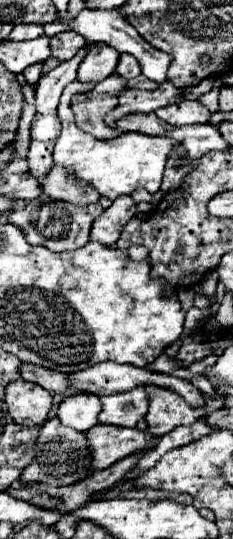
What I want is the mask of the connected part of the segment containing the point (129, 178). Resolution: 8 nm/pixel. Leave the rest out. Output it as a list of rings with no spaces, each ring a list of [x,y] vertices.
[[[71,82],[63,91],[58,106],[58,116],[61,122],[61,134],[53,158],[57,164],[73,170],[81,180],[89,182],[101,196],[115,200],[117,196],[131,194],[137,188],[145,188],[147,192],[155,194],[161,186],[163,168],[169,158],[169,152],[179,146],[175,138],[155,138],[137,132],[119,132],[111,140],[99,140],[75,126],[71,98],[79,92],[91,92],[97,84],[95,82]]]

